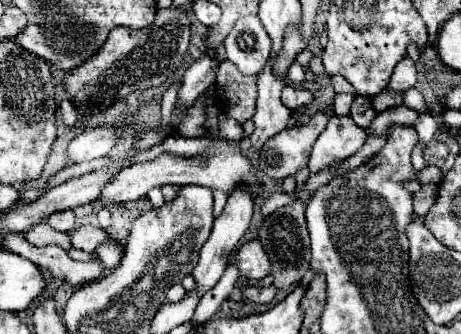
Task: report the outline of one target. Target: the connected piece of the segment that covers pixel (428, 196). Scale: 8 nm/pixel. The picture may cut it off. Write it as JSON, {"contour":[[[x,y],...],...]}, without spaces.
{"contour":[[[423,185],[421,191],[413,193],[413,205],[415,205],[415,215],[423,217],[431,205],[435,203],[435,193],[437,193],[437,187],[431,187],[431,185]]]}

